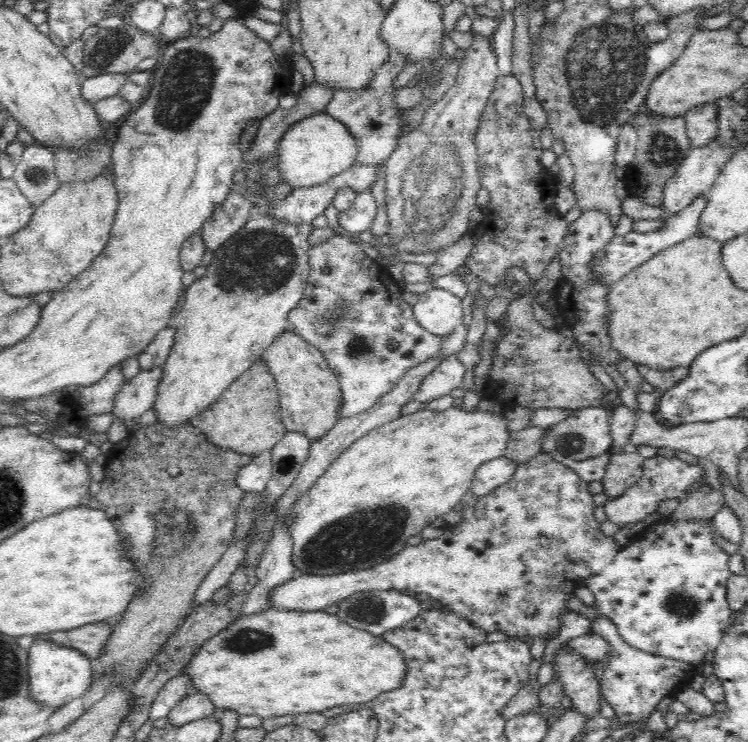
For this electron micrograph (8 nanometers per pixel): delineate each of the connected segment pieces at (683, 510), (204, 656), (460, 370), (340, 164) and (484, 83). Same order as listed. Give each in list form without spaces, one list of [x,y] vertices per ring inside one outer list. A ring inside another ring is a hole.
[[[704,484],[686,498],[682,498],[679,507],[667,518],[669,520],[711,519],[724,506],[723,492]]]
[[[272,607],[260,614],[240,616],[206,640],[183,672],[190,677],[197,692],[210,697],[217,713],[233,710],[242,716],[255,714],[264,719],[284,714],[321,713],[343,704],[366,704],[386,691],[400,688],[408,676],[408,666],[399,648],[381,636],[344,623],[337,615],[324,611],[280,612]]]
[[[456,354],[447,356],[421,380],[420,388],[413,394],[416,402],[430,402],[434,398],[450,394],[451,390],[462,386],[466,367]]]
[[[327,112],[316,113],[292,124],[277,147],[277,170],[281,179],[295,188],[310,188],[326,182],[356,164],[358,143],[340,121]]]
[[[474,31],[470,33],[475,41],[466,49],[456,84],[446,92],[441,100],[426,110],[424,120],[418,130],[400,138],[396,150],[387,159],[385,195],[389,219],[388,233],[396,239],[392,248],[400,252],[415,254],[434,252],[440,255],[446,247],[458,242],[473,230],[474,224],[468,216],[477,206],[477,193],[482,189],[477,165],[476,130],[480,128],[481,113],[484,112],[501,73],[497,68],[497,55],[492,39]]]

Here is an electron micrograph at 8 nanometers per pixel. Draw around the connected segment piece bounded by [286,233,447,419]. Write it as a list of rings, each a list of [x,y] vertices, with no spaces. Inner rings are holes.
[[[336,233],[326,242],[312,245],[307,253],[311,271],[302,298],[287,316],[286,330],[323,352],[329,367],[338,377],[343,394],[339,418],[348,418],[372,408],[379,398],[388,394],[399,383],[407,370],[432,358],[438,358],[447,336],[436,336],[420,326],[413,308],[401,297],[404,290],[398,287],[388,268],[368,257],[362,246],[352,237]],[[326,267],[330,268],[329,272],[322,269]]]

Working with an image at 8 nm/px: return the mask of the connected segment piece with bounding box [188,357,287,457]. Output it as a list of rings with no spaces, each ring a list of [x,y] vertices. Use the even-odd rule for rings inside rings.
[[[261,357],[224,390],[222,396],[208,410],[198,412],[198,416],[192,416],[188,424],[199,428],[206,435],[208,442],[216,446],[254,457],[271,450],[287,431],[282,422],[274,376],[267,370]]]

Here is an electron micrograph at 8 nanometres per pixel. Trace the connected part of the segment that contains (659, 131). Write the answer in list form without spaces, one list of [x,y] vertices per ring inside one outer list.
[[[638,112],[630,125],[638,135],[638,145],[634,160],[628,165],[626,183],[629,196],[648,206],[660,207],[664,202],[664,185],[676,172],[678,166],[691,148],[684,117],[666,117],[658,114]]]

